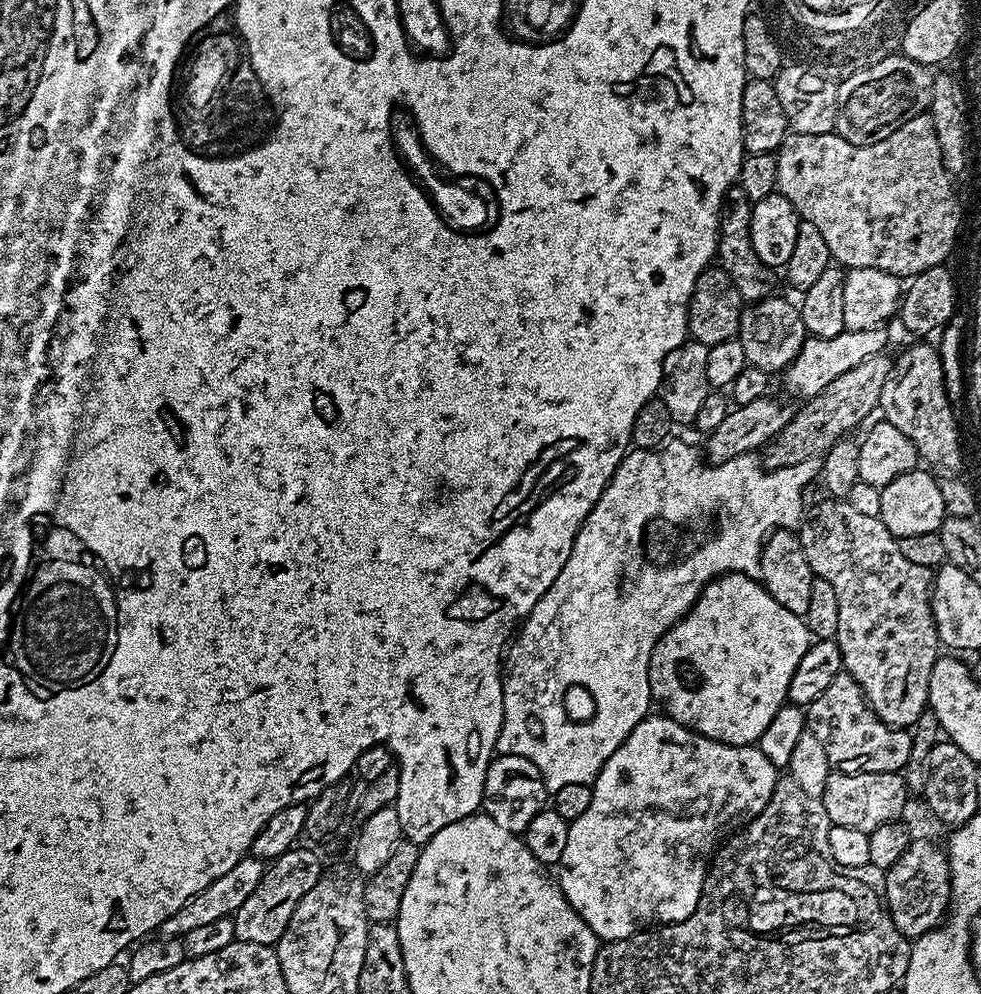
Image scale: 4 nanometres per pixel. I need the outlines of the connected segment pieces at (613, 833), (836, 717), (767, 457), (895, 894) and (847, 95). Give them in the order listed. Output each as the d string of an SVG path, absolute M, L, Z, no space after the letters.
M667 714L659 715L645 716L642 722L638 722L638 726L634 726L634 730L630 730L626 742L622 742L622 746L618 746L614 754L610 754L610 758L604 763L592 784L592 797L586 814L582 814L582 818L571 821L568 825L570 839L566 842L566 854L562 854L559 862L558 887L564 893L564 899L587 922L592 933L605 942L633 936L636 932L655 924L660 926L677 924L690 918L702 894L704 877L710 867L710 857L729 833L739 829L767 806L776 788L778 769L772 765L770 758L766 758L766 754L760 752L759 747L747 744L724 744L720 740L712 740L708 736L702 736L699 732L684 727Z
M843 670L814 702L806 705L806 728L826 750L829 765L842 772L900 772L912 757L911 731L882 722L868 705L858 682Z
M888 354L871 356L866 358L866 362L858 362L854 370L838 374L838 378L834 378L834 382L830 382L830 386L823 388L818 395L807 397L784 429L764 445L763 467L768 470L793 468L796 464L806 464L823 457L834 442L845 439L851 428L858 427L872 411L875 413L879 409L882 386L892 373L893 363L893 357L888 357Z
M913 839L912 845L883 873L882 899L888 910L888 919L906 938L915 938L929 929L924 919L932 908L943 909L950 900L950 877L945 849L928 840Z
M903 54L887 56L882 62L874 62L874 66L866 66L866 70L858 70L858 74L850 74L850 78L839 81L836 90L836 135L851 144L860 140L873 144L890 138L898 126L906 126L910 118L923 116L931 109L933 75L929 65L914 62Z

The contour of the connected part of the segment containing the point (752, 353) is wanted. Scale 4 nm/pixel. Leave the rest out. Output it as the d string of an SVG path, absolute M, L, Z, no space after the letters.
M779 294L749 303L740 313L738 338L742 342L742 350L746 350L746 358L751 367L769 374L783 373L800 353L806 339L800 309Z

